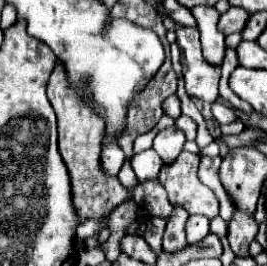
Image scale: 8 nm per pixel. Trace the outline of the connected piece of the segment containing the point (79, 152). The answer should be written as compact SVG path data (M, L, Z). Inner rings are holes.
M57 63L51 79L49 79L49 87L47 87L47 97L57 113L57 121L59 121L59 153L63 157L63 163L69 171L69 179L71 179L71 199L75 205L75 213L79 217L81 225L87 219L99 219L99 217L109 217L111 211L125 203L125 201L135 201L137 205L147 207L147 211L151 215L165 215L167 219L171 217L171 203L167 201L167 191L163 189L163 185L159 185L159 179L147 179L147 181L139 181L133 189L127 189L121 185L121 181L117 177L107 177L101 167L99 167L99 153L101 153L101 135L103 135L103 121L101 117L95 113L95 109L85 103L85 99L79 99L79 95L71 89L67 73L63 69L61 63Z

